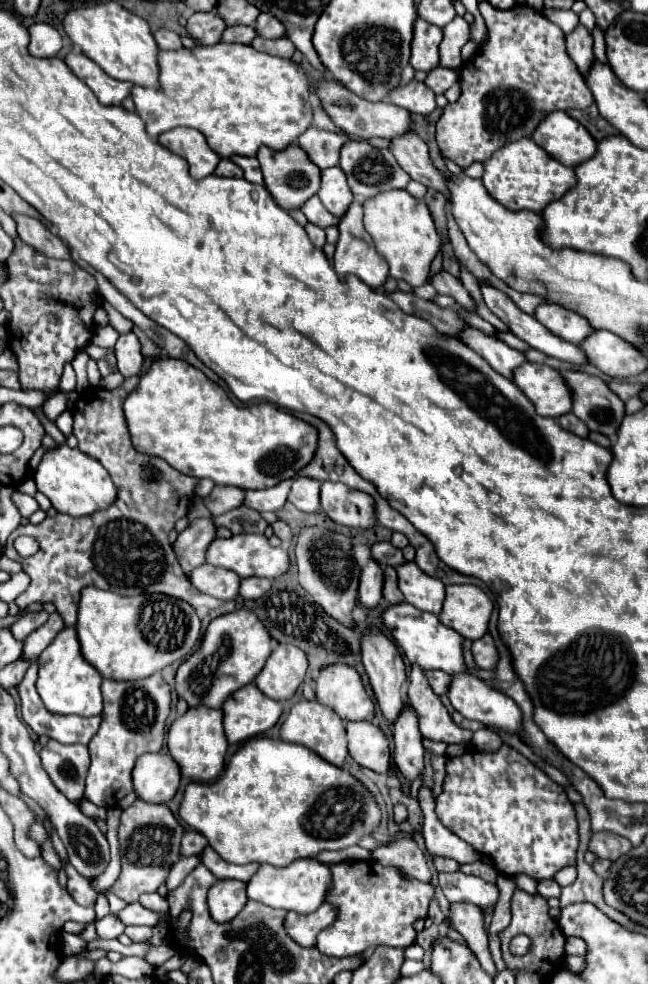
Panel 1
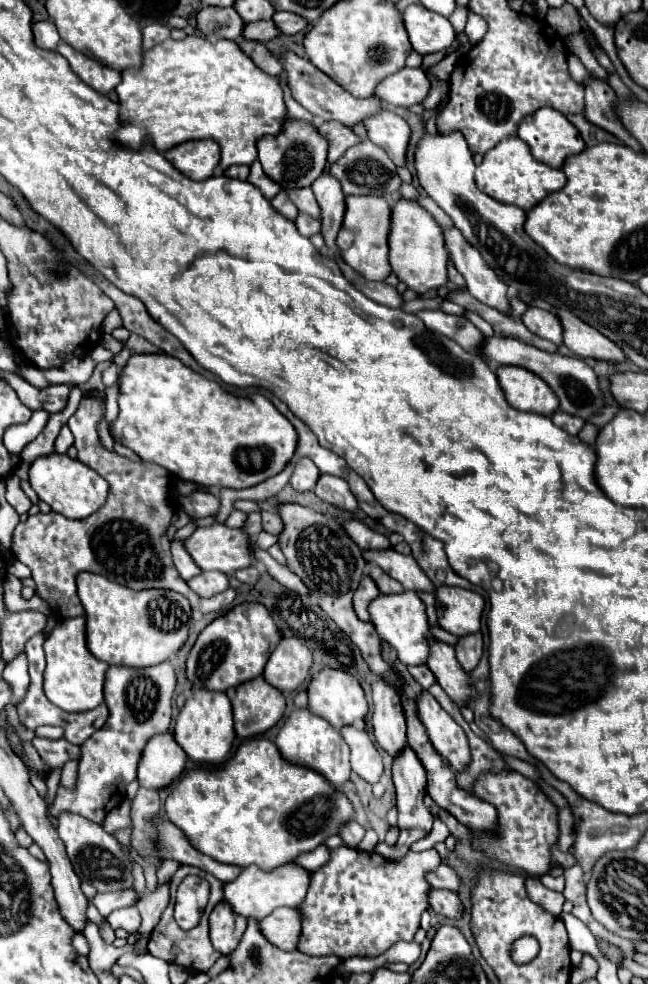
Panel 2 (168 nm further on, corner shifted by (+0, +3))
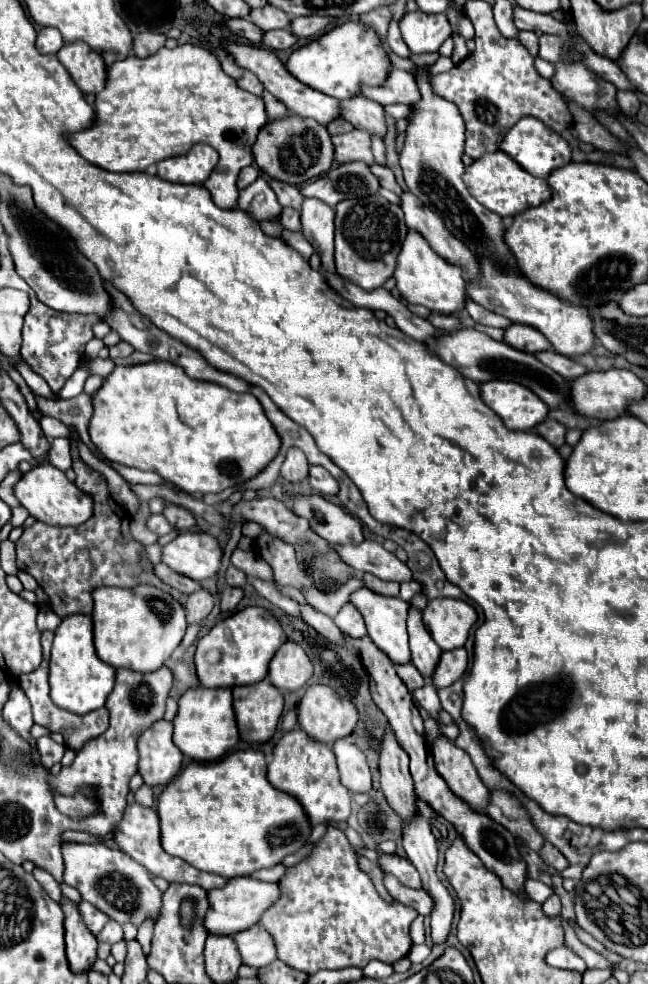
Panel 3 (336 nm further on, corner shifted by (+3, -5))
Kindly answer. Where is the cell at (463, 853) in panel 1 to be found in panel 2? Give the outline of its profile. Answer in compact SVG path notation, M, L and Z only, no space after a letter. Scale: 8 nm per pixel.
M354 848L330 850L330 860L310 872L310 888L304 902L298 906L302 918L302 932L298 938L298 950L308 956L338 956L342 960L352 956L378 956L384 954L396 942L412 942L420 928L420 916L428 910L428 882L424 874L440 866L440 854L430 848L424 852L408 852L400 860L386 860L376 852L360 852Z

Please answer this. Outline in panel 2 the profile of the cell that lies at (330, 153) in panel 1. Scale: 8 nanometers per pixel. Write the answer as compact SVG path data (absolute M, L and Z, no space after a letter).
M324 122L322 126L318 126L318 132L322 136L328 138L330 142L330 150L328 150L328 162L336 162L348 148L352 148L354 144L362 142L360 136L356 136L352 132L352 128L340 124L340 122Z

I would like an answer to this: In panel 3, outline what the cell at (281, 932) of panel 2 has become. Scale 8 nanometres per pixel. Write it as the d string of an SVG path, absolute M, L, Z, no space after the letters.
M259 924L243 932L237 932L233 938L243 956L243 964L247 966L267 966L277 958L277 944L273 936Z

